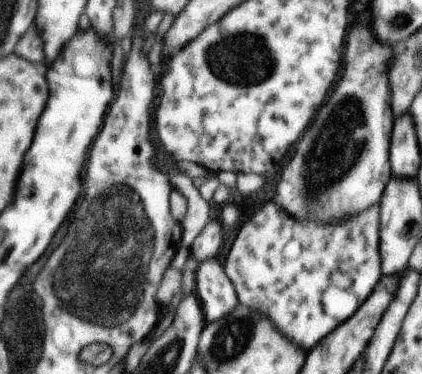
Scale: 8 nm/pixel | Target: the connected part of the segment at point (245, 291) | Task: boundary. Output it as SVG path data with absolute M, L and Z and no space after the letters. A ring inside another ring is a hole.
M270 201L244 223L224 269L232 283L236 283L244 305L272 315L270 319L276 327L310 353L326 335L352 319L383 280L380 204L352 219L312 223L286 215L282 207ZM290 245L300 245L300 255L292 269L282 259L282 251Z

